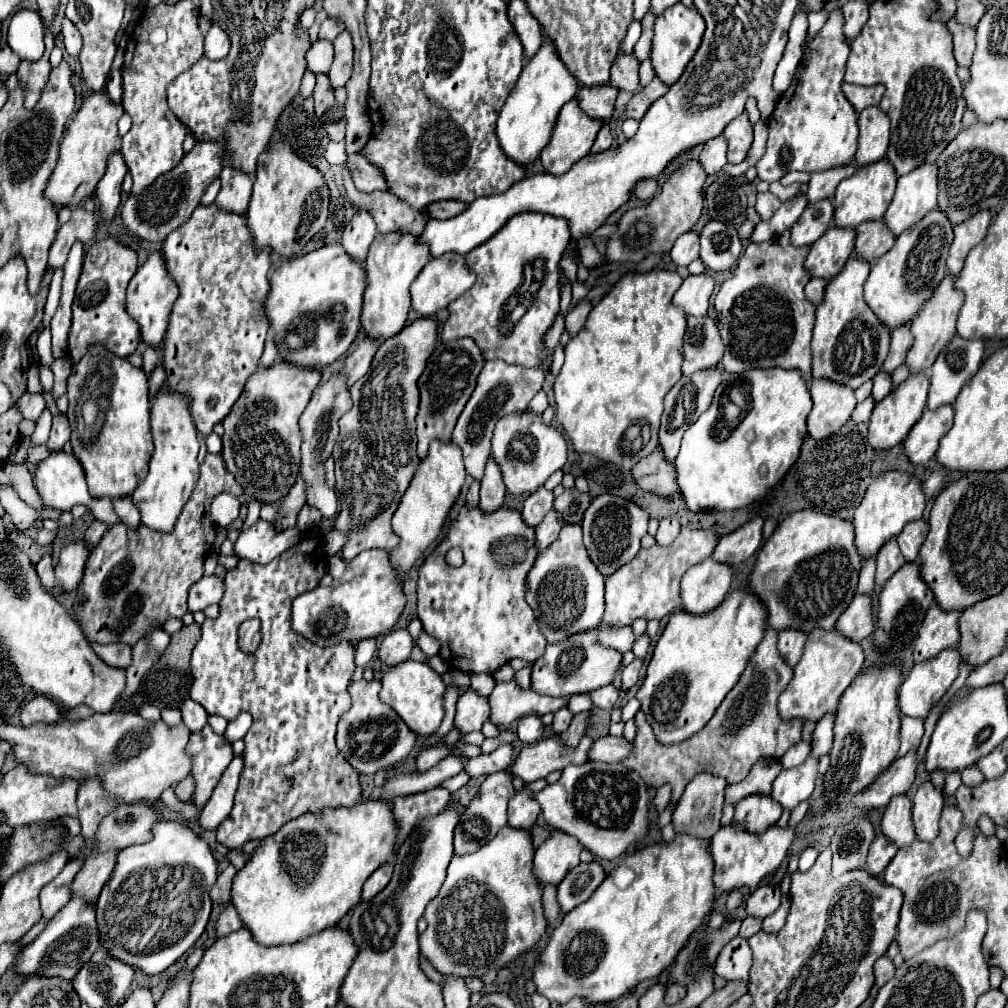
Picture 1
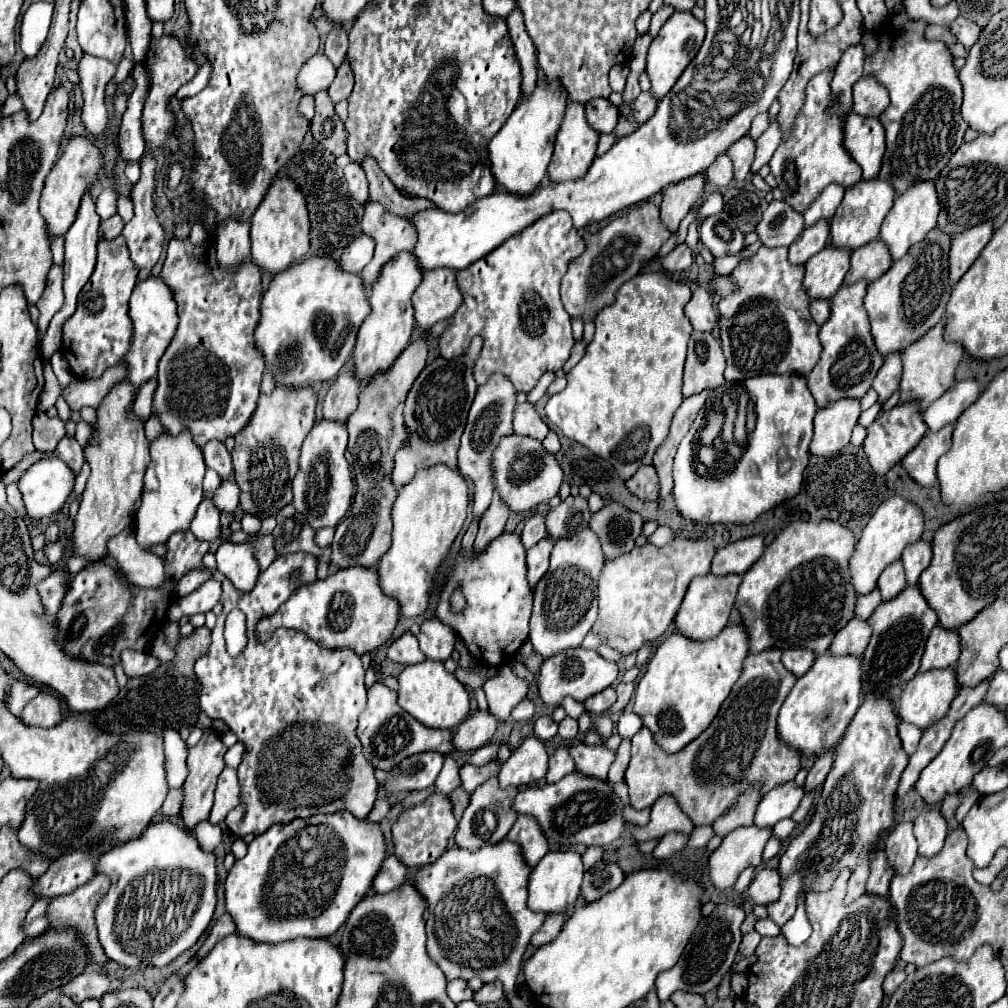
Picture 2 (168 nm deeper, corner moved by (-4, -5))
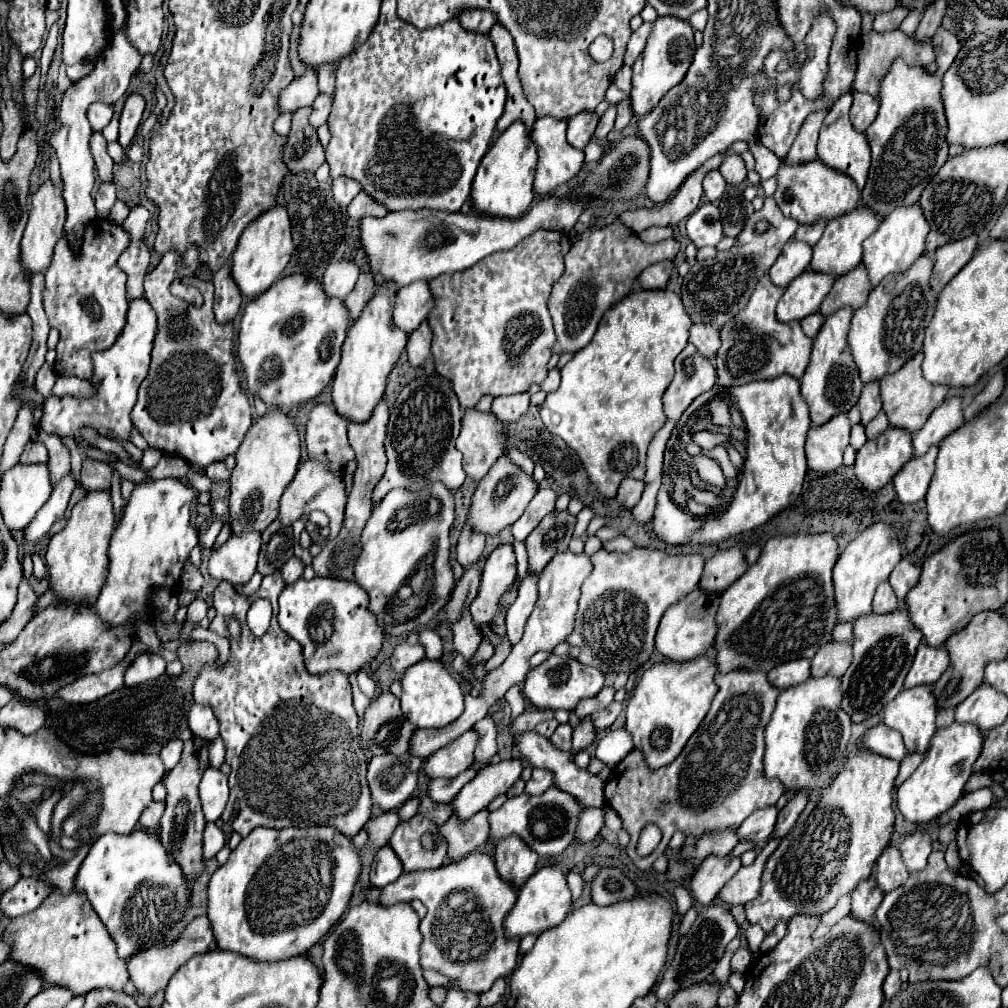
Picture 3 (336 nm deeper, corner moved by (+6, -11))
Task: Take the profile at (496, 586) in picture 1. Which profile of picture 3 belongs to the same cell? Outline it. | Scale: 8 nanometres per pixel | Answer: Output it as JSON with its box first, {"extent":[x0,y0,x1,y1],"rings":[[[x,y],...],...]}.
{"extent":[471,544,517,626],"rings":[[[511,544],[497,546],[485,562],[479,594],[471,604],[471,616],[477,626],[493,620],[499,608],[497,606],[499,598],[503,596],[503,592],[511,588],[515,580],[515,572],[517,572],[517,562],[515,562],[513,546]]]}

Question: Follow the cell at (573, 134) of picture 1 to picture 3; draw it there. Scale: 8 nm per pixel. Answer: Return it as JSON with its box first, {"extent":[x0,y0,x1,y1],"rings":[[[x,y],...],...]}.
{"extent":[531,116,583,196],"rings":[[[543,116],[537,118],[531,130],[531,140],[537,146],[539,152],[539,160],[537,160],[537,170],[535,170],[535,184],[533,190],[539,196],[549,196],[553,194],[559,186],[567,184],[569,180],[573,180],[581,166],[583,166],[583,152],[575,150],[567,140],[565,140],[565,132],[567,132],[567,120],[555,120],[551,116]]]}

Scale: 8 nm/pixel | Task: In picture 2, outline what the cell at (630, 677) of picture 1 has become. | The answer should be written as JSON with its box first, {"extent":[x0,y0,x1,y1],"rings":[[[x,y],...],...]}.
{"extent":[609,682,635,712],"rings":[[[621,682],[621,684],[617,686],[617,702],[613,704],[613,710],[609,710],[609,712],[619,712],[619,710],[623,710],[623,708],[629,704],[633,692],[635,692],[635,682],[627,682],[627,684]]]}

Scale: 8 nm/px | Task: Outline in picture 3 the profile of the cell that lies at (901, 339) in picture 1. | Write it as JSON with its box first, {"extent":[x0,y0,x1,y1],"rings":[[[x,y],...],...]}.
{"extent":[857,384,881,426],"rings":[[[865,384],[857,406],[859,406],[859,412],[861,412],[861,424],[867,426],[877,416],[877,412],[881,410],[879,384]]]}

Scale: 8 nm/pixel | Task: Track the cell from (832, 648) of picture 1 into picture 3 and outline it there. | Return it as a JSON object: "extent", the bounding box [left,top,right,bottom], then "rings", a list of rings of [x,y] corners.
{"extent":[763,676,851,792],"rings":[[[823,676],[819,680],[809,678],[803,684],[791,686],[783,690],[777,698],[777,708],[771,716],[771,722],[765,728],[765,758],[763,758],[763,774],[765,778],[777,778],[785,790],[807,790],[819,792],[839,774],[845,758],[845,750],[851,738],[851,718],[841,710],[839,704],[839,678]]]}

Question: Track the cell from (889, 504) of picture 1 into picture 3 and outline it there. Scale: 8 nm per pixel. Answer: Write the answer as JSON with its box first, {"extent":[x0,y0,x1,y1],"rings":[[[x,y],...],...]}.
{"extent":[833,522,901,622],"rings":[[[877,522],[863,530],[849,546],[841,552],[833,568],[837,622],[855,622],[859,616],[871,614],[871,602],[877,586],[889,578],[893,568],[901,562],[901,546],[889,526]]]}

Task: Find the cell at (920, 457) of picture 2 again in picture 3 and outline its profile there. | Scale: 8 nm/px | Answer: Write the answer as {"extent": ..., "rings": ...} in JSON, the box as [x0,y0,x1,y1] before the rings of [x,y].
{"extent":[893,448,937,504],"rings":[[[931,448],[927,456],[909,460],[903,466],[903,470],[893,478],[897,498],[903,504],[915,504],[925,498],[931,476],[935,472],[935,458],[937,458],[937,448]]]}

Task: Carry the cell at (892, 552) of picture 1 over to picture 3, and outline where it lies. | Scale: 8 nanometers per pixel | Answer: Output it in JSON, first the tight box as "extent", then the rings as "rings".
{"extent":[873,582,899,614],"rings":[[[889,582],[879,584],[875,598],[873,598],[873,612],[875,614],[889,614],[889,612],[895,612],[897,608],[899,608],[899,600],[897,600],[891,584]]]}

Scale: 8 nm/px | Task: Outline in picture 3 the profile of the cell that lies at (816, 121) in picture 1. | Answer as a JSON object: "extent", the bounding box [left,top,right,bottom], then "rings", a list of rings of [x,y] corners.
{"extent":[775,160,859,224],"rings":[[[819,160],[811,164],[799,164],[799,166],[781,164],[777,172],[777,180],[779,180],[779,186],[775,192],[775,200],[779,208],[787,218],[797,220],[799,224],[813,224],[817,220],[833,220],[859,206],[857,184],[849,176],[827,168]]]}

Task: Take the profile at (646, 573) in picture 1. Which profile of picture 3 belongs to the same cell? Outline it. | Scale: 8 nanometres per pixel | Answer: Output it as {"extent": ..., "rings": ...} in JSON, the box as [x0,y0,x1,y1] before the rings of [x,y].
{"extent":[567,548,703,672],"rings":[[[633,548],[627,554],[599,550],[591,556],[593,572],[583,582],[575,628],[567,644],[579,648],[577,660],[607,672],[633,672],[641,668],[655,650],[655,632],[665,610],[699,584],[703,570],[701,554],[667,556],[659,550]]]}

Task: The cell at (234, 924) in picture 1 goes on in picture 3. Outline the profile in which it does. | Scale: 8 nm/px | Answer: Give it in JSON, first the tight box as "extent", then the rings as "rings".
{"extent":[129,916,213,996],"rings":[[[197,916],[195,920],[191,920],[185,930],[179,934],[179,938],[171,944],[153,944],[145,950],[139,950],[131,956],[129,960],[129,968],[131,968],[131,982],[137,986],[139,994],[145,996],[155,996],[159,990],[165,990],[167,982],[171,980],[171,976],[177,972],[177,968],[181,968],[191,956],[195,954],[203,954],[207,950],[213,948],[213,930],[209,926],[207,916]]]}

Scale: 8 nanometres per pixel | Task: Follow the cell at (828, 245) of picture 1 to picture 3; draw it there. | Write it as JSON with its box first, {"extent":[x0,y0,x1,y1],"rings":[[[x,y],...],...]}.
{"extent":[777,270,833,322],"rings":[[[805,270],[793,280],[791,286],[787,286],[785,294],[781,296],[777,304],[777,320],[793,322],[819,312],[819,306],[831,290],[833,282],[833,276]]]}

